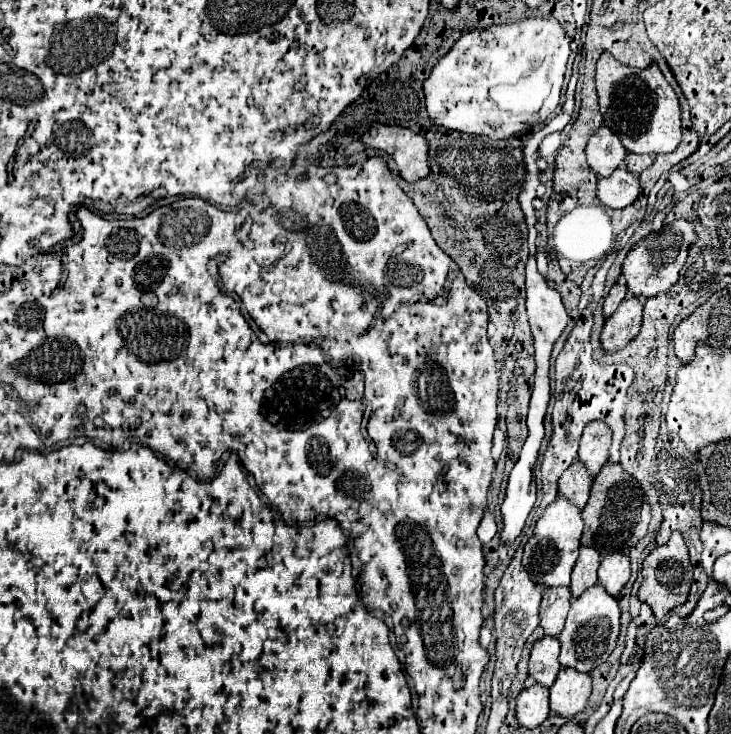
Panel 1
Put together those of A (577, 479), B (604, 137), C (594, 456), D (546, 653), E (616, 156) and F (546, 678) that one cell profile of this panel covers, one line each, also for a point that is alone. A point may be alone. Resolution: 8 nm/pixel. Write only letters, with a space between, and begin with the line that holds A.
A
B E
C
D F

